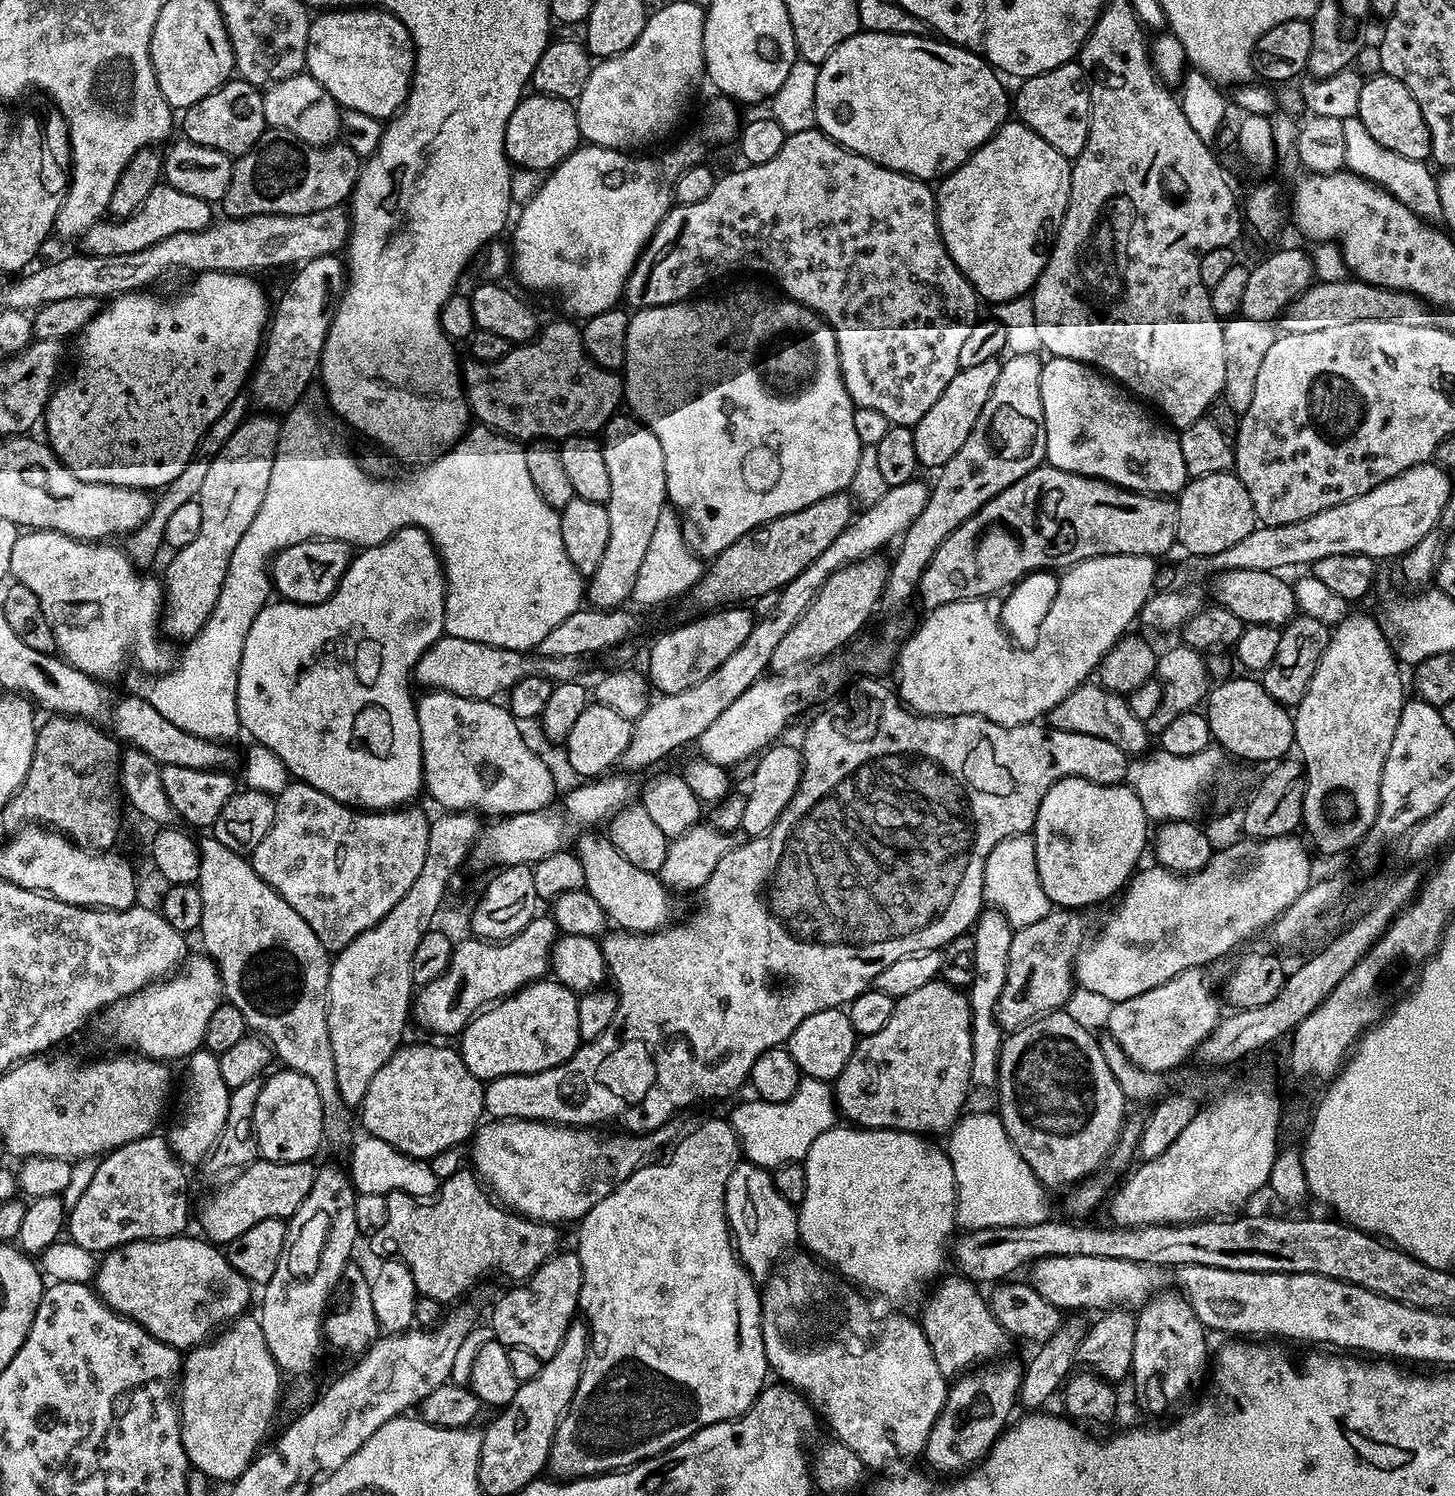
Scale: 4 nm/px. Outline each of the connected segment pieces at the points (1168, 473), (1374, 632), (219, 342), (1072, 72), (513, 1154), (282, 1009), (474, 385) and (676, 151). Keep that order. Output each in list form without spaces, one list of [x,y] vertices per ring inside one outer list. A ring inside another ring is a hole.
[[[1061,356],[1045,359],[1042,363],[1040,389],[1046,426],[1046,460],[1051,467],[1079,476],[1095,476],[1127,492],[1143,492],[1146,496],[1161,498],[1175,497],[1188,483],[1190,477],[1182,458],[1179,435],[1163,423],[1155,424],[1121,385],[1101,374],[1092,365]]]
[[[1353,611],[1343,622],[1331,629],[1328,637],[1328,645],[1318,662],[1318,670],[1314,670],[1314,678],[1310,678],[1310,686],[1306,686],[1306,694],[1302,702],[1295,705],[1294,719],[1296,722],[1295,751],[1304,766],[1304,790],[1302,800],[1302,832],[1310,841],[1311,847],[1321,852],[1324,856],[1336,856],[1339,852],[1348,852],[1357,847],[1364,835],[1374,826],[1374,818],[1378,814],[1380,805],[1380,787],[1382,786],[1382,766],[1386,762],[1386,754],[1390,754],[1390,742],[1394,742],[1394,734],[1398,730],[1398,718],[1402,718],[1402,710],[1406,703],[1404,696],[1404,680],[1400,677],[1401,665],[1394,651],[1393,641],[1387,631],[1382,627],[1381,621],[1364,612]]]
[[[202,272],[185,292],[163,300],[160,296],[151,296],[148,290],[125,292],[123,296],[109,299],[96,313],[96,317],[84,327],[79,336],[75,337],[76,369],[69,380],[61,379],[52,389],[52,396],[48,400],[48,409],[44,412],[42,428],[48,431],[47,443],[56,456],[75,476],[82,478],[82,482],[102,482],[110,486],[126,486],[127,488],[143,488],[145,490],[163,490],[167,484],[174,482],[182,470],[186,470],[186,462],[194,454],[202,434],[234,402],[236,396],[241,395],[240,388],[249,383],[250,373],[262,352],[262,341],[270,323],[270,300],[264,297],[260,284],[248,274],[239,272]]]
[[[1076,62],[1063,64],[1046,74],[1027,77],[1021,84],[1014,92],[1014,112],[1020,115],[1019,123],[1046,138],[1064,156],[1080,156],[1092,121],[1092,93],[1084,69]]]
[[[492,1118],[487,1122],[477,1127],[470,1140],[470,1164],[477,1177],[487,1185],[491,1195],[503,1207],[515,1212],[517,1216],[555,1226],[562,1225],[563,1220],[579,1222],[588,1211],[598,1206],[598,1202],[602,1202],[602,1198],[606,1198],[606,1194],[613,1192],[616,1185],[649,1163],[659,1153],[656,1152],[659,1148],[667,1149],[682,1132],[682,1128],[679,1128],[676,1122],[663,1124],[653,1132],[604,1137],[595,1136],[592,1133],[595,1131],[585,1130],[580,1126],[550,1124],[542,1120]]]
[[[211,834],[201,835],[198,840],[198,847],[200,849],[198,887],[202,894],[202,922],[198,929],[198,936],[204,939],[203,951],[216,961],[216,966],[220,970],[220,986],[223,995],[226,997],[227,1003],[238,1006],[238,1010],[242,1010],[242,1018],[246,1018],[249,1029],[268,1041],[275,1059],[277,1061],[281,1060],[281,1065],[284,1068],[292,1068],[298,1074],[306,1074],[306,1078],[310,1078],[310,1082],[314,1082],[314,1086],[318,1086],[318,1098],[322,1102],[322,1114],[324,1115],[325,1141],[329,1145],[332,1143],[336,1148],[345,1147],[344,1149],[347,1149],[354,1140],[354,1135],[352,1136],[354,1112],[353,1109],[349,1108],[348,1103],[344,1101],[342,1094],[338,1094],[338,1082],[334,1074],[334,1052],[330,1050],[330,1034],[328,1033],[328,987],[330,986],[330,966],[332,965],[330,953],[327,948],[322,946],[318,934],[314,934],[314,930],[310,930],[310,926],[302,918],[302,914],[298,914],[298,910],[294,910],[294,906],[290,906],[290,902],[286,902],[286,898],[279,896],[252,869],[252,861],[247,855],[230,850],[230,846],[222,846],[222,842],[215,840]]]
[[[571,319],[556,320],[539,329],[535,340],[509,347],[498,362],[472,360],[462,368],[462,394],[468,399],[471,415],[481,425],[517,442],[546,440],[563,442],[570,436],[596,434],[621,411],[624,400],[624,382],[615,371],[600,368],[588,357],[584,338]]]
[[[727,98],[715,99],[709,102],[696,133],[661,156],[640,156],[644,154],[629,154],[619,148],[603,148],[597,144],[585,143],[551,169],[541,179],[540,188],[519,209],[520,217],[516,220],[510,247],[510,268],[516,271],[517,278],[536,292],[553,292],[560,299],[562,307],[569,307],[567,315],[572,318],[602,314],[619,305],[632,267],[648,247],[664,215],[673,207],[672,187],[676,185],[677,178],[686,169],[705,159],[708,144],[724,144],[731,136],[733,139],[737,135],[737,105]],[[583,300],[604,301],[601,304],[580,304]]]

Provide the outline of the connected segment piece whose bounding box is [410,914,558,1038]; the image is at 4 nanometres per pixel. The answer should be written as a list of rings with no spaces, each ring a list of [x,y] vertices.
[[[540,914],[514,938],[509,940],[481,940],[467,938],[455,945],[446,970],[434,982],[423,985],[415,993],[410,1009],[428,1032],[437,1032],[437,1037],[455,1037],[463,1032],[477,1012],[493,1005],[505,996],[513,996],[526,984],[534,984],[550,972],[550,953],[558,939],[556,921],[551,915]]]

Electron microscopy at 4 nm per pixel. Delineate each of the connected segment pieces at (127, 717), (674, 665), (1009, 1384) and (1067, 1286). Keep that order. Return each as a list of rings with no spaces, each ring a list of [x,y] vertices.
[[[143,695],[124,696],[112,708],[112,728],[111,735],[116,740],[123,742],[125,745],[142,750],[150,754],[156,763],[163,766],[190,766],[190,770],[206,770],[215,772],[217,770],[232,770],[237,767],[236,752],[228,742],[218,740],[207,740],[198,738],[194,734],[186,734],[186,730],[178,730],[174,722],[162,718],[158,710]]]
[[[724,606],[662,633],[648,652],[646,675],[653,689],[660,694],[678,694],[678,690],[687,690],[694,682],[702,682],[702,678],[714,674],[714,670],[750,638],[754,616],[744,608],[747,607]]]
[[[1004,1359],[969,1370],[951,1381],[948,1397],[930,1430],[922,1457],[923,1463],[933,1468],[933,1473],[941,1472],[944,1475],[941,1477],[952,1478],[975,1468],[1005,1431],[1010,1420],[1008,1415],[1018,1404],[1024,1370],[1021,1361]]]
[[[1042,1257],[1030,1264],[1032,1289],[1046,1302],[1061,1310],[1067,1308],[1122,1308],[1127,1306],[1139,1310],[1165,1287],[1165,1269],[1154,1264],[1143,1264],[1141,1261],[1128,1261],[1122,1258],[1106,1257]]]

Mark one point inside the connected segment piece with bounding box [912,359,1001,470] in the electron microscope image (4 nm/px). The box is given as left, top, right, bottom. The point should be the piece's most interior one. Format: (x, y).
(938, 435)

